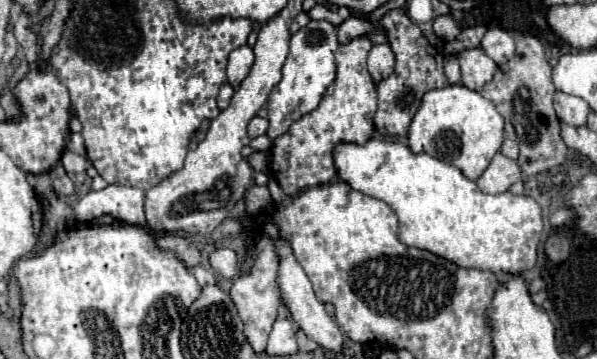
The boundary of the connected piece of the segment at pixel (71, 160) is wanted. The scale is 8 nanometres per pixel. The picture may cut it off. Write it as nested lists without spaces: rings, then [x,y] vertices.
[[[66,151],[62,155],[62,165],[68,173],[80,173],[80,171],[86,171],[90,167],[90,161],[84,155],[76,155],[76,153]]]

